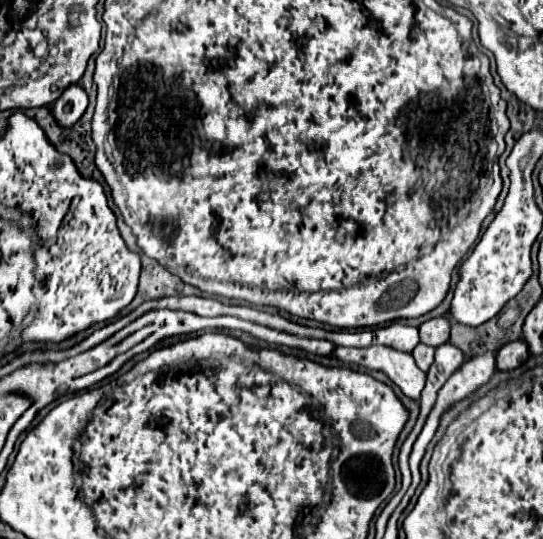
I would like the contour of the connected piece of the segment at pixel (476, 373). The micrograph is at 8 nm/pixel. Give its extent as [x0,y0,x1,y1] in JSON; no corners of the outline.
[404,352,496,498]

